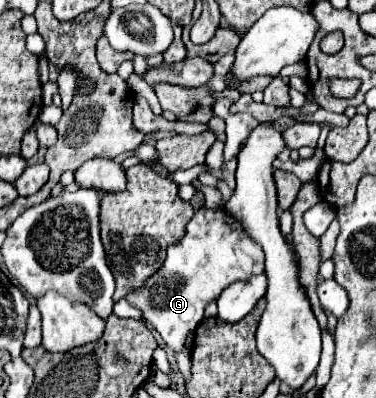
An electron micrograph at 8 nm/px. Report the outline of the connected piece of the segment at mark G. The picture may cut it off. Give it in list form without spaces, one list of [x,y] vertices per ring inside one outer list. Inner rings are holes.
[[[196,210],[188,222],[182,242],[168,248],[164,266],[148,280],[142,292],[126,296],[144,314],[162,340],[172,350],[182,350],[186,336],[204,320],[204,308],[216,300],[224,288],[232,282],[248,280],[254,274],[264,272],[264,252],[226,210]]]

